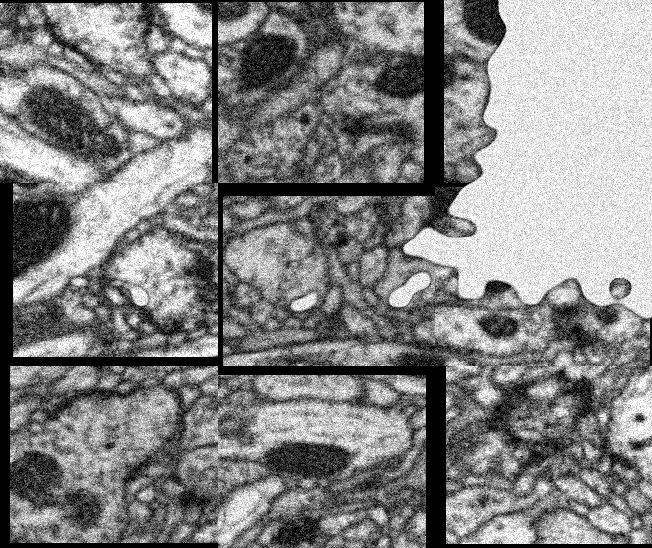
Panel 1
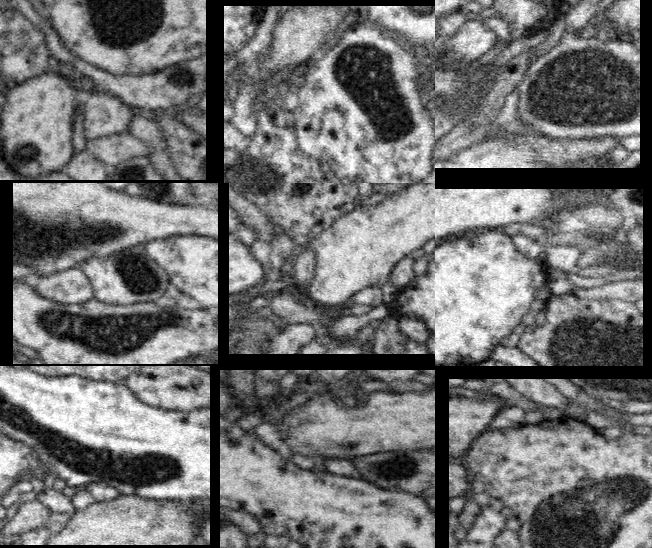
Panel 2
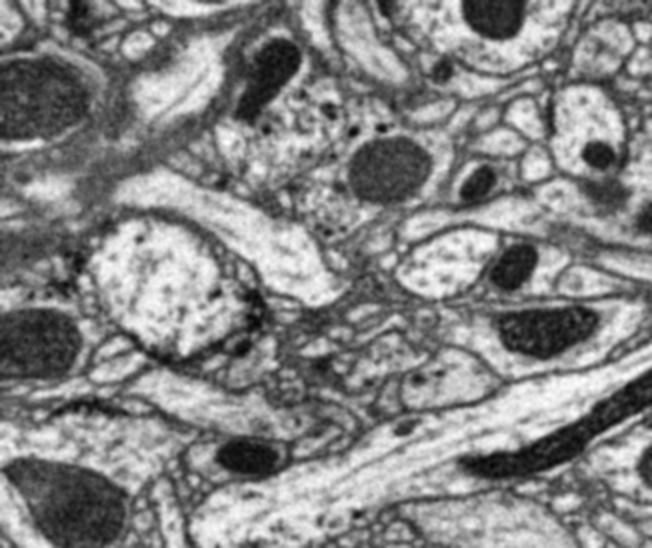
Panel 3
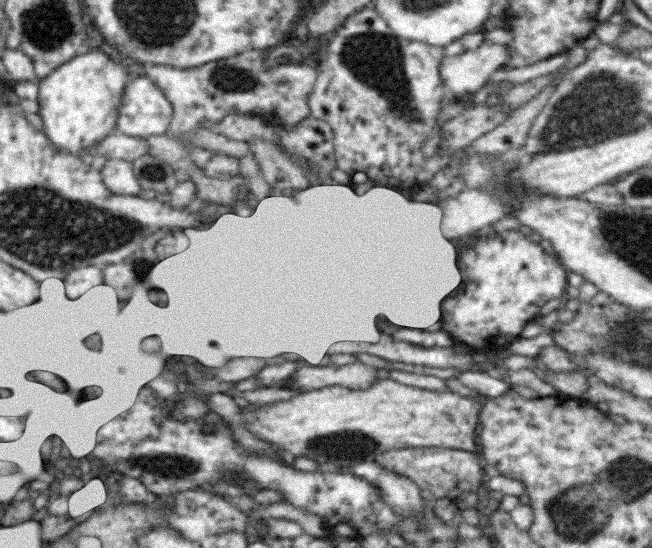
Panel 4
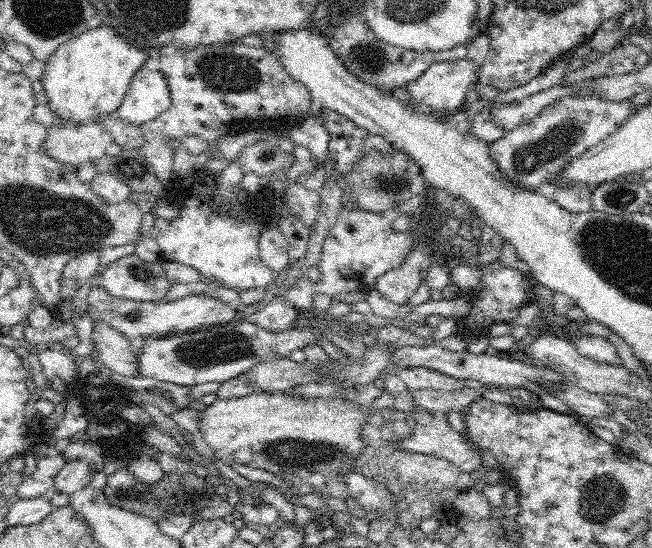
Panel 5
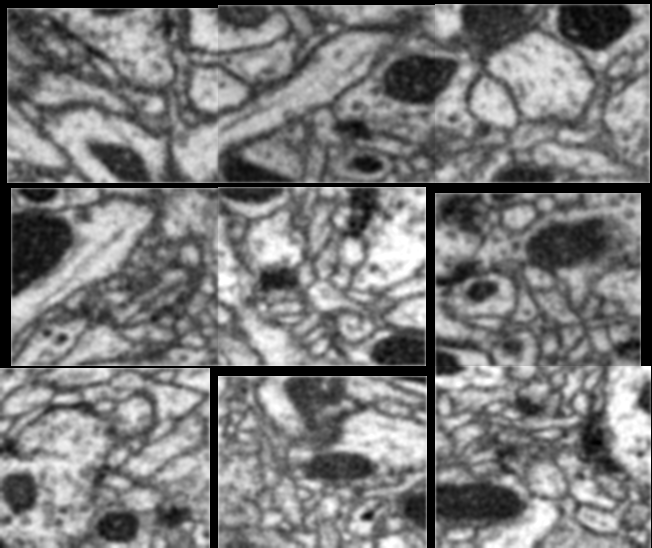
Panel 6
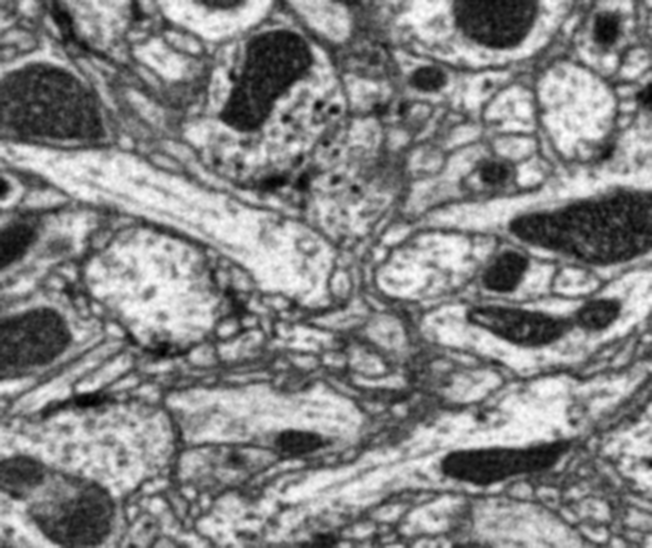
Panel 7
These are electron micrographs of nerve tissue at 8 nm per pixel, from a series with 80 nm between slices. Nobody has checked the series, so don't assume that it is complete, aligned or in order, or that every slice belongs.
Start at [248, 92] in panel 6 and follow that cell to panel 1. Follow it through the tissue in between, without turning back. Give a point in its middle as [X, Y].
[192, 81]

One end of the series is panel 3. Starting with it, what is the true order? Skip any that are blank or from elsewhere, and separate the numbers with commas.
3, 2, 7, 4, 1, 5, 6

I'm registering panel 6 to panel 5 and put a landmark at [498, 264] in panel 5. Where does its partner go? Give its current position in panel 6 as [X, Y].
[151, 262]

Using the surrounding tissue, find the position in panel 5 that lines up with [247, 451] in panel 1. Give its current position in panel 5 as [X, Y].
[375, 444]

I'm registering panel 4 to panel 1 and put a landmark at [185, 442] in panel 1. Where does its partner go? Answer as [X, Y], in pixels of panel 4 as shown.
[476, 447]

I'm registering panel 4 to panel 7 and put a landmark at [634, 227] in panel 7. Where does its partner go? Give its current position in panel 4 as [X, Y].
[17, 227]

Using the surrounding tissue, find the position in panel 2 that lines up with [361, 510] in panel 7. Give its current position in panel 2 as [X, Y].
[276, 520]

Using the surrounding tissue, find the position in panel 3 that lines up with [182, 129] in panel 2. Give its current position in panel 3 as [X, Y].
[439, 126]

